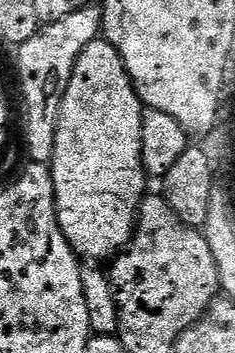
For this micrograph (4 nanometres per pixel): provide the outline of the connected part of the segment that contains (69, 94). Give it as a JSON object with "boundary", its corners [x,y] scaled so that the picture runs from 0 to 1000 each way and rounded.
{"boundary":[[[438,105],[362,127],[362,139],[319,170],[302,227],[268,258],[209,465],[234,527],[234,595],[251,615],[251,643],[289,688],[315,694],[311,708],[340,737],[468,737],[536,703],[574,663],[574,626],[630,538],[626,518],[634,521],[600,445],[600,343],[613,312],[502,139]]]}

